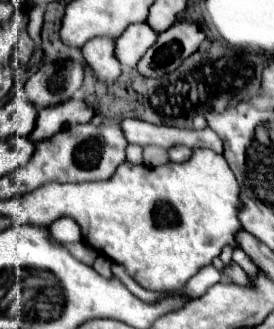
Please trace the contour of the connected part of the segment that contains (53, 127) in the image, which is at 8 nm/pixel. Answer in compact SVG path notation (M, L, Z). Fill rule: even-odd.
M68 100L64 104L58 104L56 108L44 108L44 112L40 112L36 118L36 126L30 132L28 140L34 144L48 140L70 126L90 122L92 116L94 116L94 110L80 100Z

